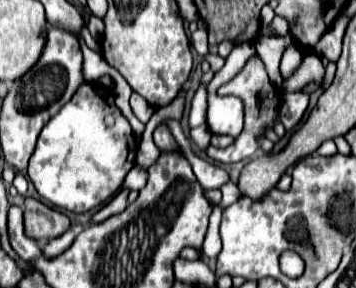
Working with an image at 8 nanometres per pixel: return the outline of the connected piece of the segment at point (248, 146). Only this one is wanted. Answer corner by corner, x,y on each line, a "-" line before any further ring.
257,55
251,57
247,61
247,65
243,67
243,71
237,77
233,77
231,81
222,85
217,93
220,96
234,95
245,103
245,131
227,148
221,149
210,145
205,150
207,157
217,163
237,163
241,159
247,159
251,155
261,153
259,139
265,137
265,131
273,129
275,123
279,121
279,89
275,89
275,85
269,81
265,65
261,63
261,59

